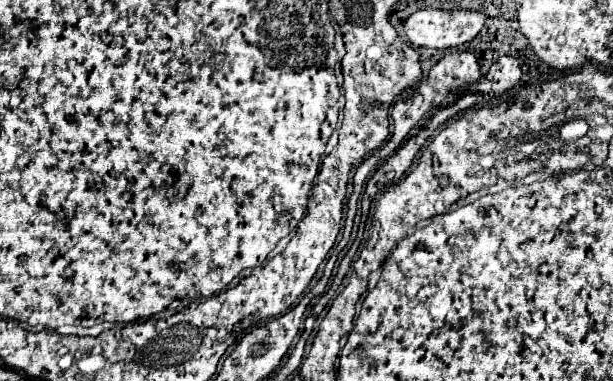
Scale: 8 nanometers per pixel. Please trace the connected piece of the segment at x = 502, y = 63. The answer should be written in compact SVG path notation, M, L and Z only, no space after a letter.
M500 57L488 71L488 75L472 85L472 91L482 91L484 95L496 97L496 95L504 95L506 91L510 91L514 85L518 85L522 79L522 71L520 71L520 63L514 57Z

